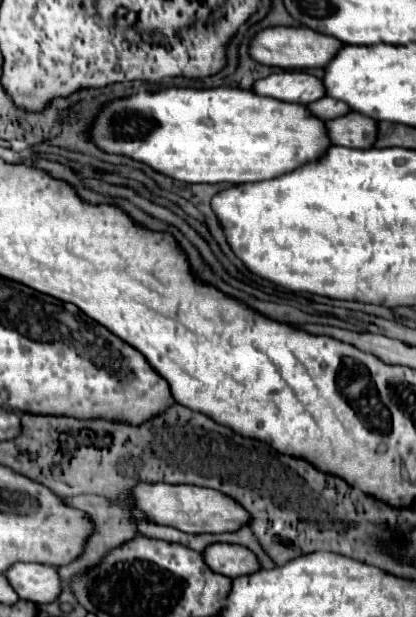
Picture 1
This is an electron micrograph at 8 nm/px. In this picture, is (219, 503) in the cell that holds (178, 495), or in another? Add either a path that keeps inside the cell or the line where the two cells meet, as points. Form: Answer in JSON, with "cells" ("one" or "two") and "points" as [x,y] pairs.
{"cells":"one","points":[[201,499]]}

